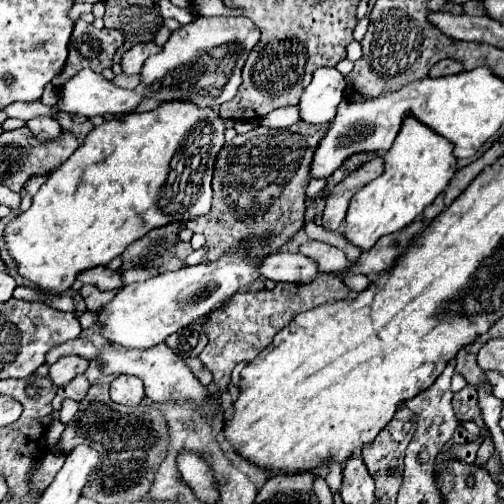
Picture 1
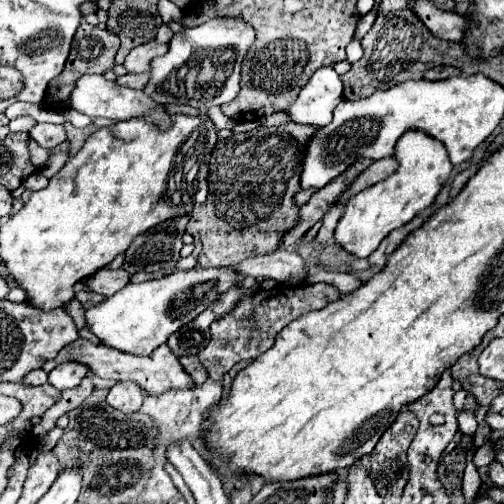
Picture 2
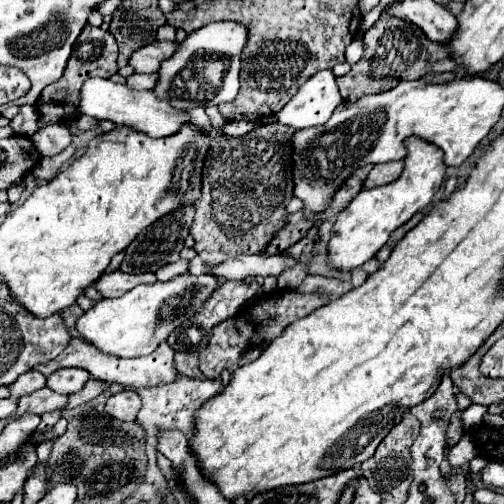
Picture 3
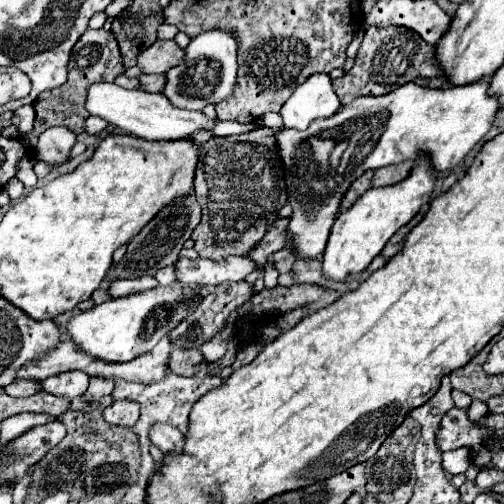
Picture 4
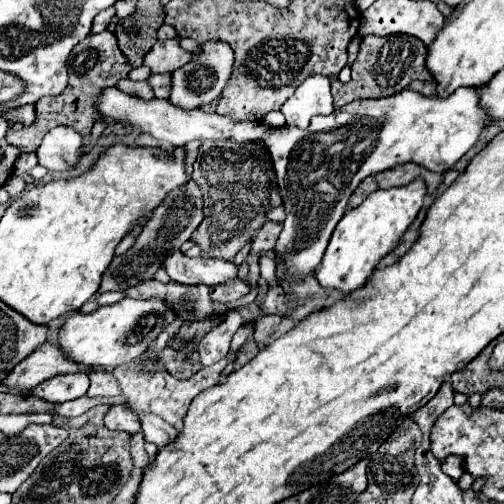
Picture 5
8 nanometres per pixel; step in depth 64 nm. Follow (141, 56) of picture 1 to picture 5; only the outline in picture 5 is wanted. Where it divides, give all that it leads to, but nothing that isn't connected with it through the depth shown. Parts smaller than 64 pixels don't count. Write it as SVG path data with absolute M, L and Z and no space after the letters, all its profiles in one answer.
M176 38L164 42L158 40L148 52L148 56L144 56L144 66L148 66L152 74L166 74L188 64L190 58L190 52L182 50Z

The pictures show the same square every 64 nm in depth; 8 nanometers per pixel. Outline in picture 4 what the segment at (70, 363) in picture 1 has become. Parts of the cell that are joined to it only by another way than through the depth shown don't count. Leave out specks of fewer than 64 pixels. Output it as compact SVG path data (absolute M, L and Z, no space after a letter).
M62 372L60 376L52 376L42 382L42 388L54 396L64 396L64 398L76 398L82 396L88 388L88 374L84 372Z

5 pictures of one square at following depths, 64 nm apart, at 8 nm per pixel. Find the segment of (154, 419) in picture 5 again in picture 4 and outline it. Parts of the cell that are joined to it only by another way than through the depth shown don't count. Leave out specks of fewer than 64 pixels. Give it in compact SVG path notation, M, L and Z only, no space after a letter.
M154 424L150 428L150 440L164 454L180 454L184 450L184 434L170 424Z

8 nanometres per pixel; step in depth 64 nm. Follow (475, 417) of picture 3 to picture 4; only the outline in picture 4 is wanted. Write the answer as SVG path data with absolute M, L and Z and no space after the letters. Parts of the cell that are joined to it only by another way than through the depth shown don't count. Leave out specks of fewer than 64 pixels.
M473 400L469 406L468 416L472 421L477 421L488 412L488 407L485 403L479 400Z

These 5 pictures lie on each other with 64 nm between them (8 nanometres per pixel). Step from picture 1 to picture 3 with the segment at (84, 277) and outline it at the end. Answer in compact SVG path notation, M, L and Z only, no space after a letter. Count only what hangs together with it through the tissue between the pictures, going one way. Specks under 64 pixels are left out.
M104 272L104 276L100 276L100 280L96 280L94 288L104 296L104 298L118 298L124 292L128 292L130 288L138 286L138 284L146 284L146 282L154 282L156 276L154 274L126 274L126 272Z

